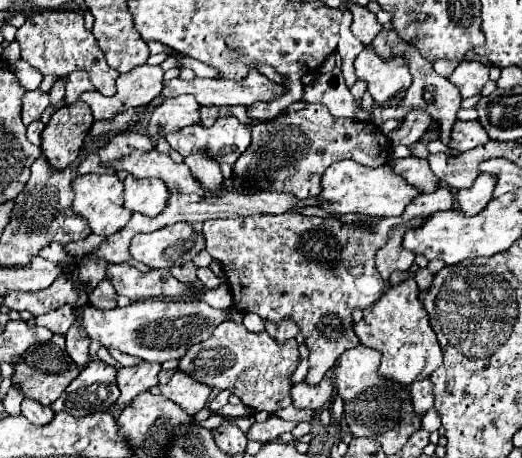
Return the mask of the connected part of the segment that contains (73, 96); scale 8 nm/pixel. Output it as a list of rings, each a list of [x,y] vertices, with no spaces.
[[[73,72],[69,78],[67,78],[67,92],[65,92],[65,104],[73,104],[79,100],[81,92],[87,92],[91,90],[93,84],[87,80],[87,74],[85,72]]]

